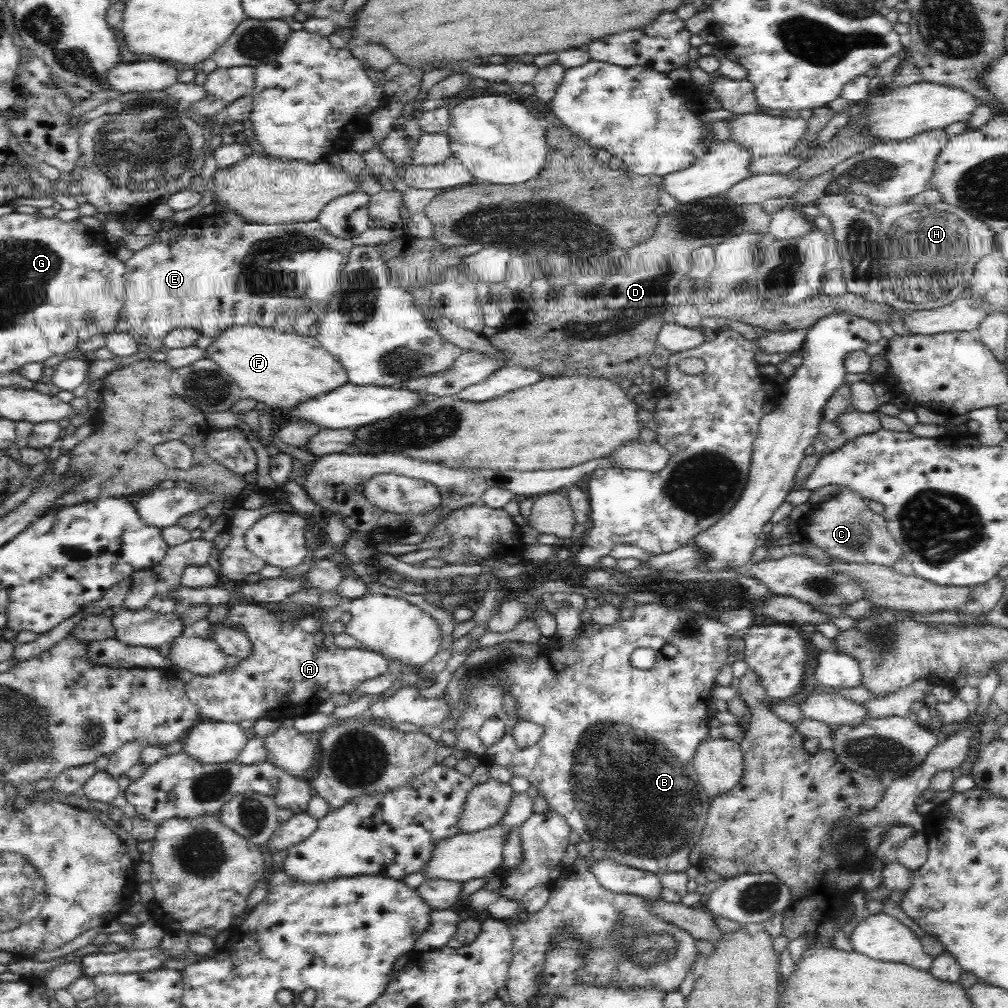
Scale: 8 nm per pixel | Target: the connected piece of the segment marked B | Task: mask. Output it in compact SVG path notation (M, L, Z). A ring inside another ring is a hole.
M656 601L650 603L638 604L636 603L633 609L632 618L630 620L623 620L619 618L616 623L610 626L603 626L594 620L590 622L580 623L580 630L574 636L574 640L570 644L565 644L562 640L557 640L556 635L548 637L548 646L543 648L538 656L534 658L524 658L522 656L510 656L508 662L506 659L500 657L497 661L492 661L489 667L484 666L480 670L470 669L466 674L458 676L462 690L468 691L466 702L464 702L463 709L458 712L458 718L454 716L454 706L449 700L449 695L444 691L438 698L424 698L419 694L417 687L406 684L405 687L397 688L392 697L386 700L377 701L374 706L370 707L368 712L377 719L390 723L400 728L423 728L424 731L440 726L444 722L452 722L452 728L449 729L452 734L455 734L455 750L458 752L470 753L480 759L481 765L486 765L488 768L493 765L502 766L513 776L521 776L536 788L539 796L546 800L548 811L555 811L563 815L568 826L571 827L571 832L576 832L580 838L592 847L598 847L606 852L606 856L614 859L618 864L623 864L632 868L637 868L649 873L654 873L658 877L666 872L683 872L685 868L690 866L689 856L696 849L696 844L703 833L703 826L707 817L707 812L711 803L710 797L706 794L698 775L692 765L692 758L694 758L696 747L700 741L708 734L708 705L712 699L712 692L716 686L716 676L720 673L722 666L726 665L728 656L733 650L733 646L729 642L729 636L732 633L731 629L720 622L711 618L710 615L704 615L700 611L692 611L692 609L676 609L676 607L668 607L664 603L656 604ZM665 646L673 646L676 648L674 657L667 657L663 653ZM638 648L652 648L656 652L656 663L651 670L640 671L630 663L630 654ZM506 693L516 697L519 701L519 711L516 718L506 716L502 711L502 700ZM497 718L504 723L504 736L500 742L496 742L490 747L482 743L479 737L480 728L486 720ZM518 722L533 722L542 728L542 734L538 741L533 746L520 748L512 730L516 728Z

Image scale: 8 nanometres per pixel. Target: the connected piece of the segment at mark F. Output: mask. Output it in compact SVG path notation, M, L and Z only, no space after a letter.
M254 324L222 330L205 348L205 357L233 378L245 398L264 402L274 409L288 410L300 400L325 395L347 382L347 371L315 337L284 333L273 327Z

